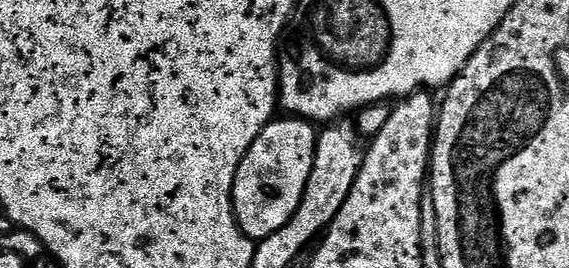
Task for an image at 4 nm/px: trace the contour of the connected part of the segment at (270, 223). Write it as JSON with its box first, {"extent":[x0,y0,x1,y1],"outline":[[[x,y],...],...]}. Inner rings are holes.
{"extent":[231,116,316,240],"outline":[[[298,116],[281,118],[271,121],[249,152],[245,152],[233,184],[231,201],[235,203],[235,219],[252,240],[268,238],[285,228],[301,204],[305,184],[309,184],[309,172],[313,172],[316,127]]]}

